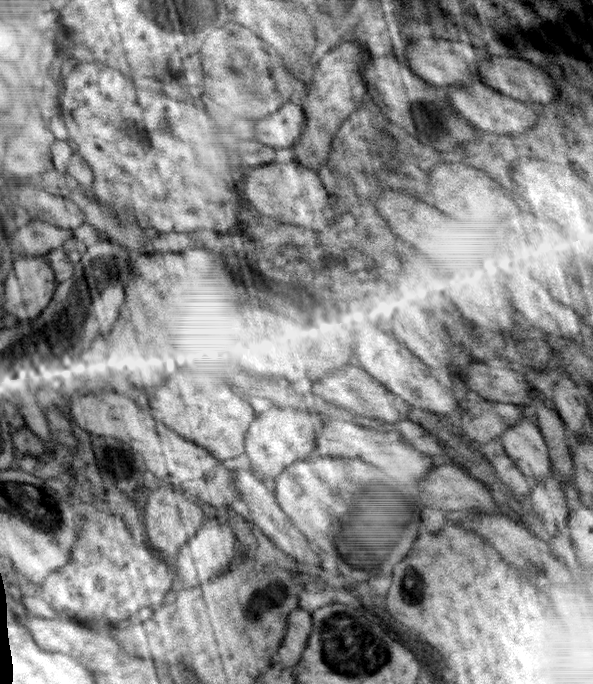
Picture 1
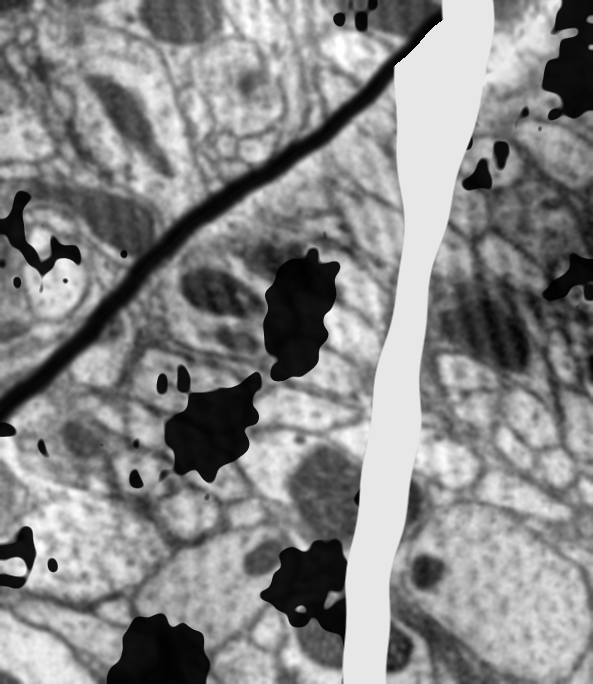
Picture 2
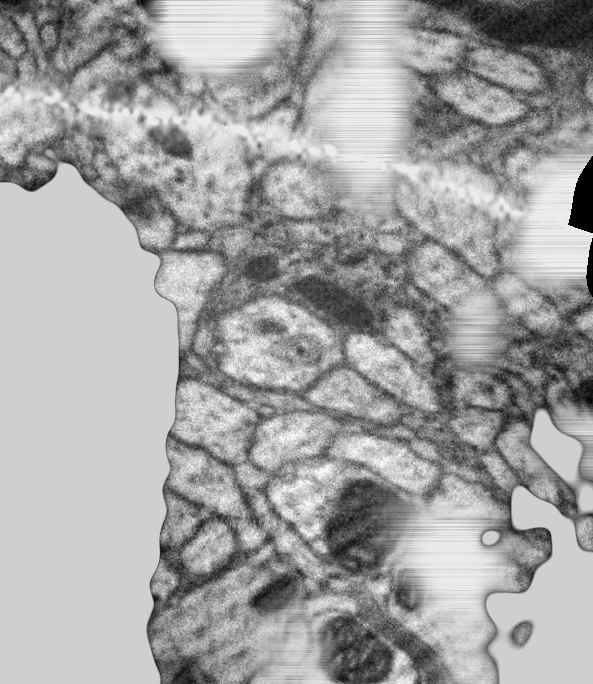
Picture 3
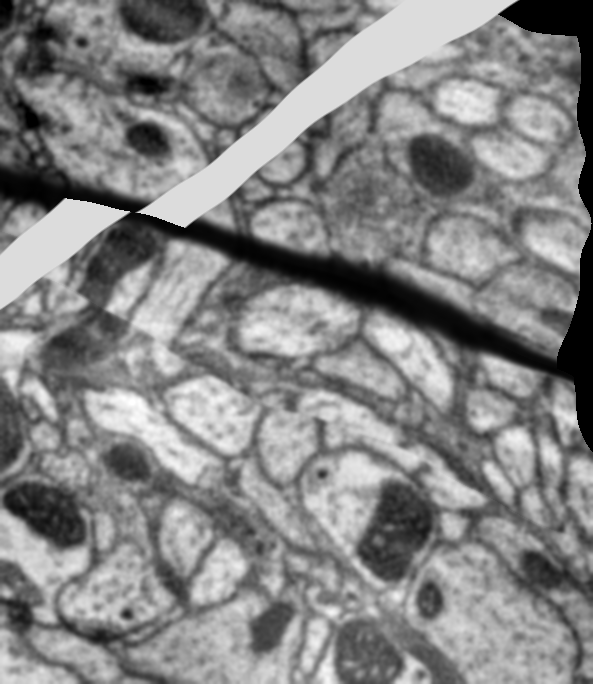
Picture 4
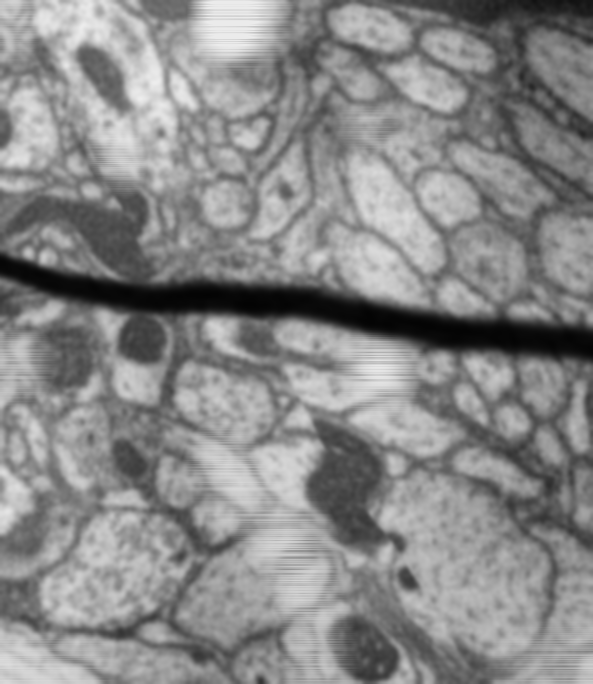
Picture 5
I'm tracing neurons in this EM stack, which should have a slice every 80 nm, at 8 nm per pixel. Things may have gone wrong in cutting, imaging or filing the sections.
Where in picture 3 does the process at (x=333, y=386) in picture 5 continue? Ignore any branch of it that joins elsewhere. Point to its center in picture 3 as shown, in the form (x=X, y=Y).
(x=286, y=437)

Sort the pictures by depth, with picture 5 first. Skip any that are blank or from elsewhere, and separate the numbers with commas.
5, 2, 3, 1, 4

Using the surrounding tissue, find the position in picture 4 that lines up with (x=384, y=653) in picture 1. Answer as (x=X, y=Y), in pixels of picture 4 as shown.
(x=401, y=661)

